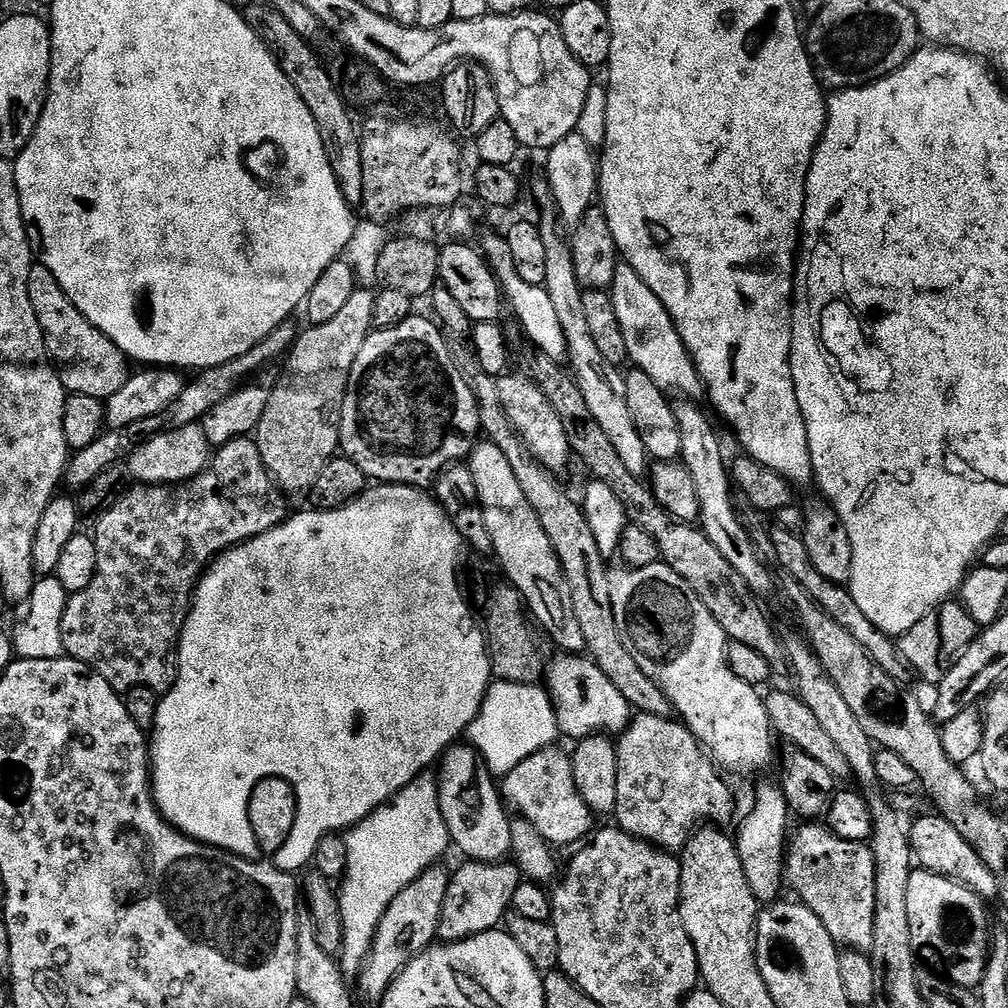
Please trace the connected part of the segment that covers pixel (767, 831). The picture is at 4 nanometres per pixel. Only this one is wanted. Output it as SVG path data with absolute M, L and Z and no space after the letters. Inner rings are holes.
M775 783L764 784L756 792L756 805L740 824L740 833L735 833L734 836L736 849L740 851L742 866L746 870L746 878L750 882L750 890L754 890L756 899L761 902L775 901L779 897L776 895L780 888L782 889L786 837L790 832L788 820L790 821L790 813L783 792Z

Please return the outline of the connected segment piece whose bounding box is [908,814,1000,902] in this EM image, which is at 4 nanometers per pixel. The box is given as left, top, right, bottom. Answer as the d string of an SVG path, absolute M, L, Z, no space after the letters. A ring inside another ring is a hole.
M931 815L911 821L908 837L912 843L915 863L923 871L945 876L956 880L962 886L974 889L986 902L995 901L1000 891L994 874L990 874L990 866L986 866L986 862L978 858L978 850L974 850L974 846L970 846L970 842L966 842L966 838L962 838L962 834L958 834L958 830L954 830L954 826L950 826L950 822L946 822L944 816Z

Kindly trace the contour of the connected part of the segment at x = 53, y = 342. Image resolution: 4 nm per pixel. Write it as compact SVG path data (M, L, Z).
M38 262L33 263L28 272L28 293L30 294L30 306L34 306L34 314L38 314L38 326L42 326L44 345L48 348L49 361L60 374L60 380L64 383L69 393L90 394L90 398L98 398L108 401L111 396L118 394L122 386L126 386L130 375L129 361L124 353L106 338L106 334L89 322L66 298L62 286Z

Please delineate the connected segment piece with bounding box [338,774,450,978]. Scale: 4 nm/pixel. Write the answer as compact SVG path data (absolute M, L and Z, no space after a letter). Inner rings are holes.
M428 774L411 780L398 795L374 809L347 833L346 870L338 888L344 931L338 963L345 976L359 977L386 906L390 906L418 874L437 863L447 848L450 848L448 827L438 802L438 786Z

